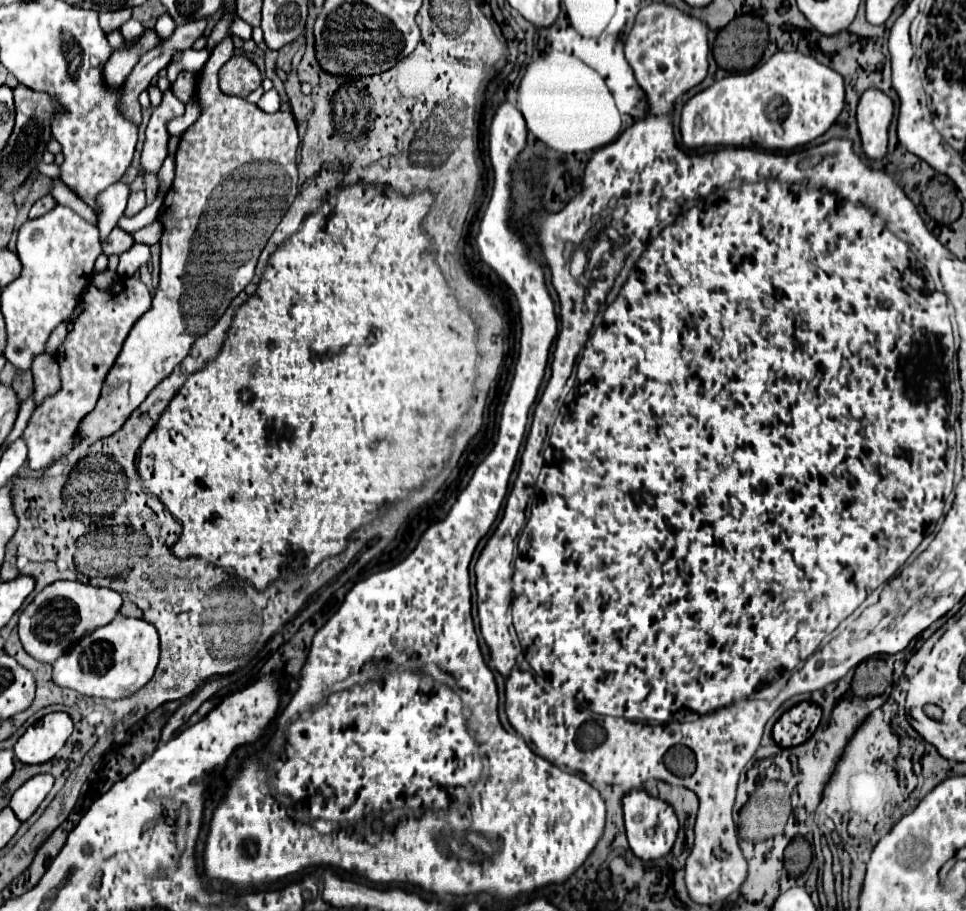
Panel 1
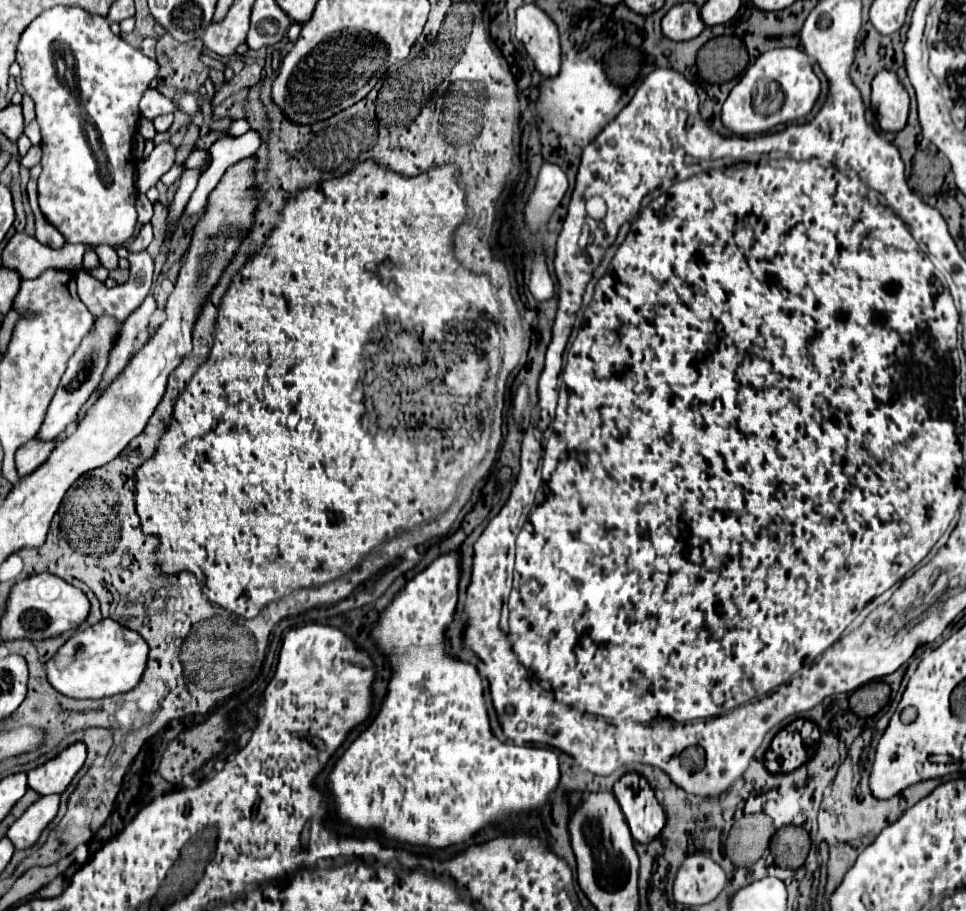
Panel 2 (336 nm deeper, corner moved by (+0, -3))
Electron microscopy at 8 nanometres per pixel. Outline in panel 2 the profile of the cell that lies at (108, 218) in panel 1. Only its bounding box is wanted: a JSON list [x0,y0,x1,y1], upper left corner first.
[134,141,176,193]

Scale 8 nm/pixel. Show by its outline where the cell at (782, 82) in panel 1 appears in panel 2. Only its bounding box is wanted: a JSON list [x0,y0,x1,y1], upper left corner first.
[720,49,820,135]

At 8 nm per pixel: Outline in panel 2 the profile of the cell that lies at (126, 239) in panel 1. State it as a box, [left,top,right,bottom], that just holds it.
[96,245,118,269]

